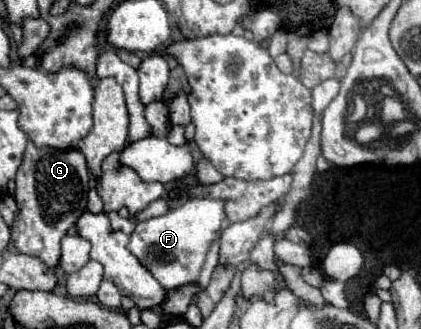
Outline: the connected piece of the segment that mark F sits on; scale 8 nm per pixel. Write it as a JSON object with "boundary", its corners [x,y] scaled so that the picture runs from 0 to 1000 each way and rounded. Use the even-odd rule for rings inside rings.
{"boundary":[[[449,602],[435,626],[344,675],[330,675],[311,711],[306,760],[354,815],[363,839],[397,875],[416,881],[463,857],[473,839],[496,742],[525,699],[534,669],[530,608],[506,602]]]}

